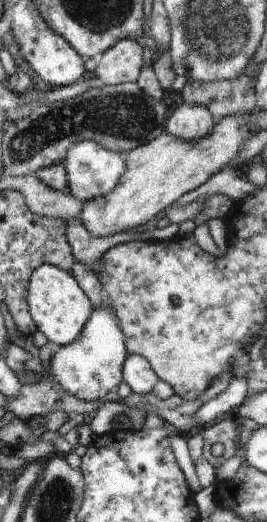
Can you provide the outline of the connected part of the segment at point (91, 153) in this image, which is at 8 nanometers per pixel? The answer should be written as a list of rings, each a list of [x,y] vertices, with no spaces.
[[[82,139],[70,145],[61,165],[66,169],[70,194],[82,203],[113,192],[128,168],[125,153],[110,151],[105,146],[98,145],[98,141],[90,141],[90,139]]]

